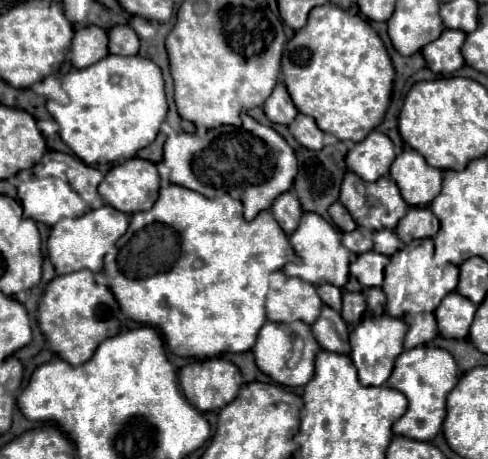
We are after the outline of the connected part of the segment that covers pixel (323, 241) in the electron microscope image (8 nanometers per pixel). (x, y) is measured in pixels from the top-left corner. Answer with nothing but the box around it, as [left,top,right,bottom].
[284,212,357,288]

